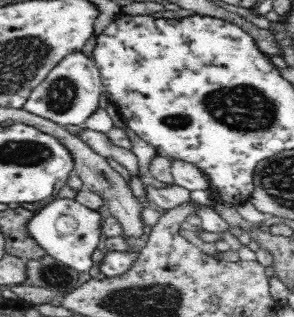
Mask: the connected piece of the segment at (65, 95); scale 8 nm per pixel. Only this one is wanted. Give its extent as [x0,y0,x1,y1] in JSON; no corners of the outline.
[23,51,104,127]

